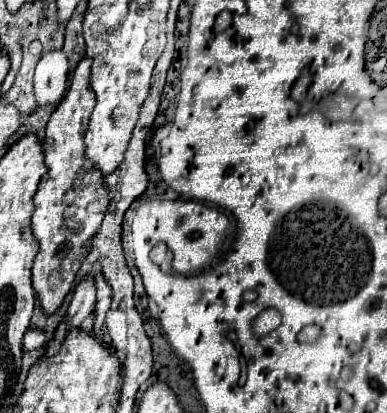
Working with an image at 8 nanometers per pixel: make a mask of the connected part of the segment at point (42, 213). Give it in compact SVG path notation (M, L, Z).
M84 58L74 76L72 84L54 110L48 126L46 138L42 142L46 174L40 178L34 212L32 212L32 232L40 244L40 252L32 266L32 286L38 296L40 308L46 316L60 310L66 294L74 288L80 264L92 250L92 238L98 234L106 208L110 204L110 194L104 184L104 176L98 170L82 170L84 158L84 134L88 128L88 118L94 106L94 94L88 88L90 60Z

